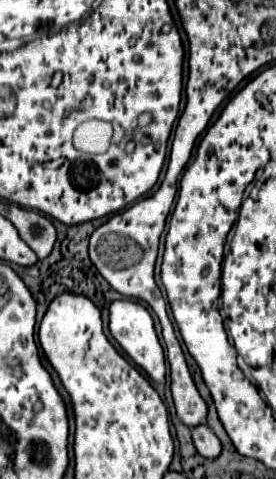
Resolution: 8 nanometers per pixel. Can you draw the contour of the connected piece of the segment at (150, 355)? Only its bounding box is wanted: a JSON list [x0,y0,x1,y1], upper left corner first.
[110,299,166,381]

